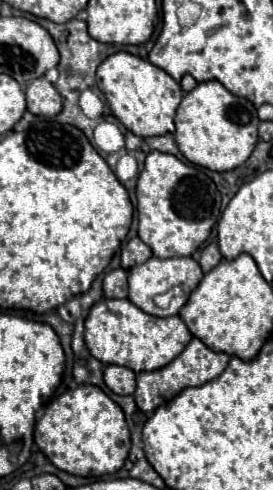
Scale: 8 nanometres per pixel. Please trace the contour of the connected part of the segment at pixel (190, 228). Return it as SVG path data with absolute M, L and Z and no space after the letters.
M149 152L137 180L139 238L157 258L191 256L211 234L221 214L221 194L199 166L185 164L173 154Z

